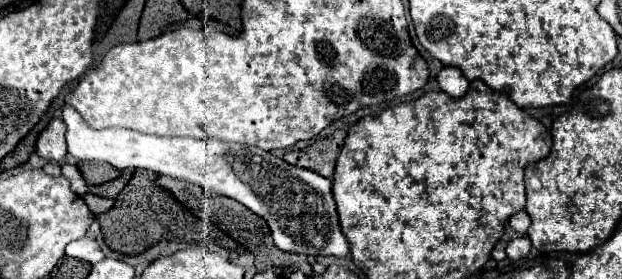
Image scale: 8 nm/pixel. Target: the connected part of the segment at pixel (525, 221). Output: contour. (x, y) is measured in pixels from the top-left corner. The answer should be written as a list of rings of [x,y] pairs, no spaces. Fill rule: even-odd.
[[[526,211],[514,213],[514,215],[510,217],[510,225],[512,225],[512,229],[514,229],[516,233],[524,235],[524,233],[528,231],[528,227],[530,227],[530,217],[528,217],[528,213],[526,213]]]

